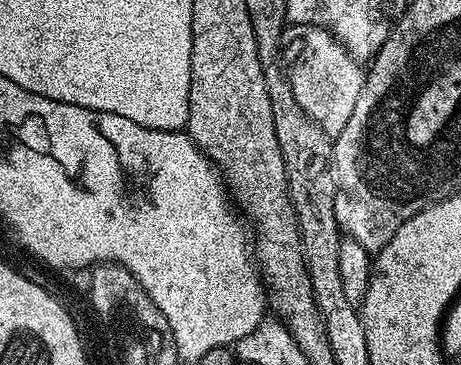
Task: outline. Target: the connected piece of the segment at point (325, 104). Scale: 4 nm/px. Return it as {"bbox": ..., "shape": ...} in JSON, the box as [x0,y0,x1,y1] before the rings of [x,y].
{"bbox":[286,24,366,138],"shape":[[[306,24],[299,29],[299,32],[300,49],[297,50],[292,65],[287,65],[286,68],[290,90],[294,90],[294,98],[297,100],[298,106],[302,106],[304,113],[315,124],[322,126],[322,130],[327,136],[335,138],[342,130],[342,126],[346,126],[346,122],[350,122],[350,114],[354,114],[354,105],[358,103],[358,94],[362,94],[362,86],[366,75],[365,69],[362,67],[361,61],[354,59],[340,45],[339,40],[324,28],[315,28]]]}

